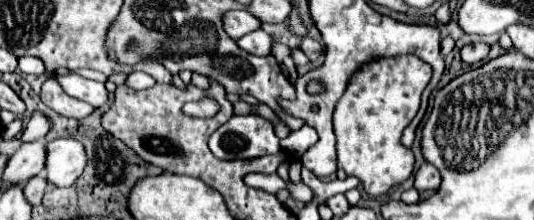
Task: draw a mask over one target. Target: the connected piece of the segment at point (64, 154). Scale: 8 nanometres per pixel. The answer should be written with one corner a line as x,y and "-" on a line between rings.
55,139
47,143
45,177
55,187
71,187
77,181
79,173
83,173
85,163
87,163
87,157
79,141

